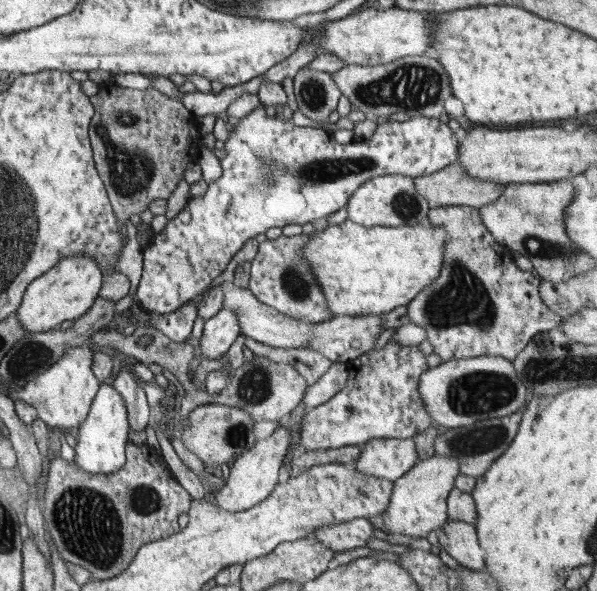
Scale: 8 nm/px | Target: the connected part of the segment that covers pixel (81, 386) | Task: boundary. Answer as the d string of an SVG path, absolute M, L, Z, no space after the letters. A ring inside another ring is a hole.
M87 343L80 347L70 347L65 355L38 377L26 383L20 391L20 401L29 403L38 411L40 421L54 429L80 426L89 416L97 396L98 377L92 374L92 349Z

